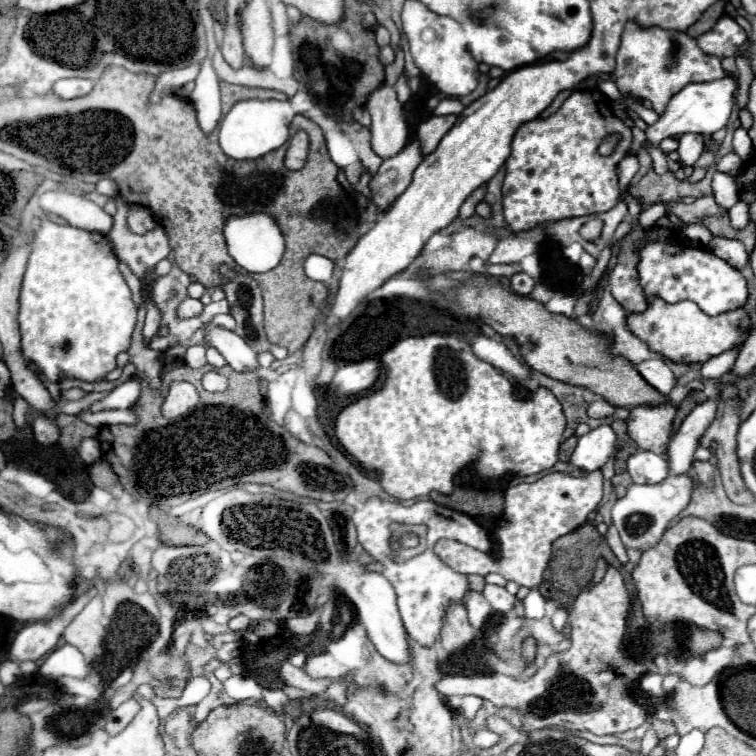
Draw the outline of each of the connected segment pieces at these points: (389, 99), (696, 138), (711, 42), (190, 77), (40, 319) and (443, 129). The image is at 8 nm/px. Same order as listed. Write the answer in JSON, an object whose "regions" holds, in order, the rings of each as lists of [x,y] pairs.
{"regions":[[[[383,84],[369,100],[367,110],[371,114],[371,148],[379,158],[395,156],[407,144],[407,124],[401,104],[391,86]]],[[[683,134],[679,136],[679,158],[685,166],[693,166],[703,154],[703,136],[701,134]]],[[[721,16],[713,26],[713,30],[697,38],[697,44],[705,54],[725,58],[725,56],[735,56],[745,40],[747,34],[743,32],[743,28],[733,18]]],[[[189,66],[189,68],[183,68],[183,70],[163,72],[163,74],[157,78],[155,92],[151,94],[151,102],[157,104],[159,100],[163,100],[163,96],[173,94],[177,88],[185,86],[187,82],[193,82],[193,80],[197,78],[197,72],[199,72],[199,66]]],[[[43,220],[37,230],[19,298],[19,326],[25,360],[33,362],[49,380],[59,382],[63,378],[79,378],[95,382],[111,372],[117,366],[117,356],[129,348],[137,306],[117,264],[119,260],[103,234],[85,232],[69,224],[55,224],[51,220]]],[[[433,116],[433,118],[429,118],[429,120],[419,124],[419,128],[417,128],[417,140],[421,144],[423,156],[431,154],[437,148],[437,144],[451,130],[455,120],[457,120],[457,116]]]]}

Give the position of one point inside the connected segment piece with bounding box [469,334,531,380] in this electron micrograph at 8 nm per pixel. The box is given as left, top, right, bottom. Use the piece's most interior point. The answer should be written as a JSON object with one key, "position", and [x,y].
{"position":[495,352]}

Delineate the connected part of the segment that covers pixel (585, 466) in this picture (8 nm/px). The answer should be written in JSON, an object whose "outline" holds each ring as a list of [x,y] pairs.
{"outline":[[[601,424],[579,438],[577,448],[571,456],[571,464],[587,472],[599,470],[613,456],[615,442],[617,442],[617,436],[613,428],[607,424]]]}

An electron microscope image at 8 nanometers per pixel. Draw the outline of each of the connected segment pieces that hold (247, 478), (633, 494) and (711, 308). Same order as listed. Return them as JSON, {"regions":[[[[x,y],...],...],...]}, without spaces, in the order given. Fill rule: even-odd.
{"regions":[[[[177,360],[173,364],[165,364],[161,370],[161,386],[155,390],[149,386],[147,380],[141,380],[141,396],[137,404],[131,408],[137,416],[135,426],[107,426],[107,428],[95,428],[79,420],[79,446],[85,438],[95,438],[101,442],[103,460],[109,462],[111,470],[119,476],[119,482],[123,488],[139,502],[145,504],[161,504],[163,500],[185,500],[187,496],[193,498],[197,494],[229,488],[245,482],[253,484],[267,484],[281,492],[291,492],[301,498],[311,498],[319,502],[331,502],[331,500],[343,500],[349,492],[351,480],[347,476],[341,476],[329,458],[327,452],[313,444],[303,444],[293,434],[289,434],[283,426],[275,424],[265,412],[265,402],[259,392],[259,376],[255,372],[235,372],[231,366],[223,366],[219,372],[229,378],[229,388],[225,392],[207,392],[201,386],[201,376],[209,370],[209,364],[203,368],[189,368],[183,360]],[[173,380],[189,380],[197,386],[203,404],[201,408],[193,410],[185,418],[167,420],[161,416],[159,406],[163,396],[167,394],[167,388]]],[[[667,476],[661,484],[631,484],[627,488],[627,494],[625,498],[619,498],[613,506],[613,524],[615,528],[619,530],[619,536],[623,540],[623,546],[625,548],[635,548],[635,550],[641,550],[645,552],[647,548],[655,548],[655,544],[659,544],[659,540],[663,538],[663,532],[669,528],[669,522],[679,516],[687,504],[689,504],[689,498],[691,498],[691,488],[693,488],[693,480],[687,478],[687,476]],[[631,514],[641,514],[641,516],[647,516],[651,522],[649,522],[649,528],[645,534],[639,534],[639,536],[631,536],[625,528],[625,522]]],[[[649,242],[639,252],[639,284],[645,292],[647,300],[661,298],[667,304],[675,304],[681,300],[697,302],[703,312],[709,312],[713,316],[721,312],[729,312],[735,308],[741,308],[747,300],[747,282],[743,274],[729,266],[725,260],[715,256],[707,248],[683,248],[677,254],[665,252],[665,242]]]]}

